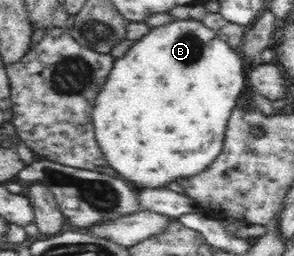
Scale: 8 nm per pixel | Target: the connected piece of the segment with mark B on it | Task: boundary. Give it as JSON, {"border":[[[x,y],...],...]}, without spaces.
{"border":[[[188,19],[188,21],[176,21],[155,29],[151,29],[150,33],[140,41],[134,43],[126,57],[116,59],[112,70],[108,75],[108,81],[104,85],[104,89],[100,91],[100,95],[96,97],[96,105],[92,111],[92,125],[96,129],[95,140],[99,145],[103,157],[106,158],[108,166],[111,167],[112,174],[120,175],[124,182],[128,182],[137,190],[142,189],[166,189],[169,183],[177,179],[190,178],[196,174],[202,174],[220,155],[223,149],[224,136],[227,128],[228,120],[231,112],[238,106],[239,99],[245,93],[247,85],[246,73],[244,73],[244,57],[239,51],[234,51],[224,42],[214,30],[208,29],[208,26],[200,23],[200,20]]]}

